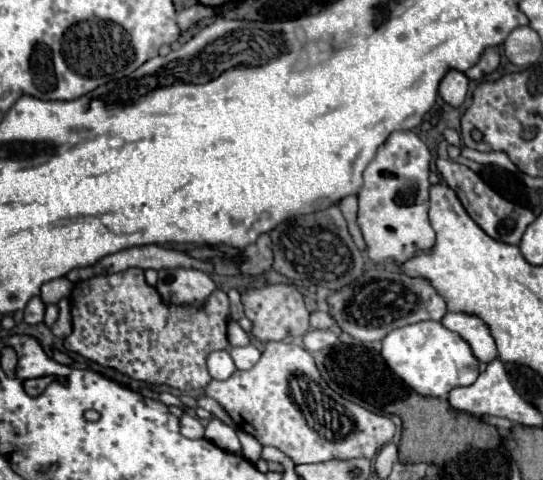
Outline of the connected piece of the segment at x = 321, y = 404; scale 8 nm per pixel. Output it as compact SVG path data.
M269 341L261 355L261 361L249 371L235 371L227 381L211 381L205 389L207 397L215 399L231 415L239 429L257 437L263 445L273 445L287 453L295 463L317 463L329 459L353 459L373 457L383 445L387 445L395 433L395 423L389 417L371 413L357 403L343 399L321 377L313 355L293 343Z

